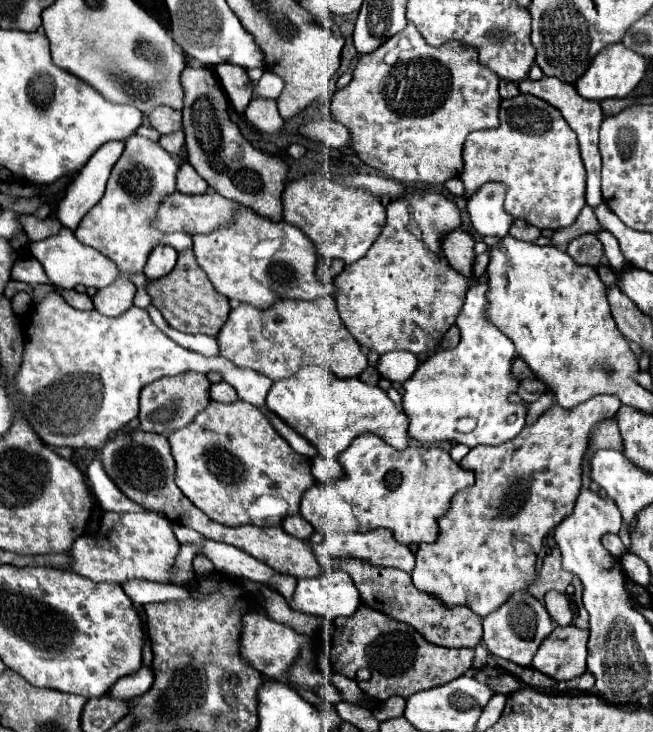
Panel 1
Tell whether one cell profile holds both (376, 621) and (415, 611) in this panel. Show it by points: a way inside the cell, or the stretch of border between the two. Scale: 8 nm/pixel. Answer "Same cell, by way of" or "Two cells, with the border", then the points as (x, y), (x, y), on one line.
Two cells, with the border (363, 603), (370, 608), (375, 608), (378, 612), (391, 616), (394, 620), (398, 620), (398, 622), (409, 624), (420, 632), (426, 640), (437, 645)

